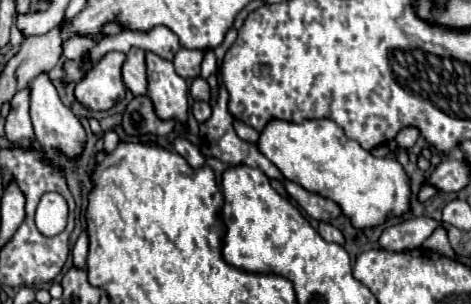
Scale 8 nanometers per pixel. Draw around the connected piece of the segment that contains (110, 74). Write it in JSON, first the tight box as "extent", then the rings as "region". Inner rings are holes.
{"extent":[76,51,126,111],"region":[[[120,51],[106,53],[78,83],[76,83],[76,99],[94,109],[106,111],[114,103],[118,103],[126,95],[126,87],[122,83],[120,67],[126,55]]]}

